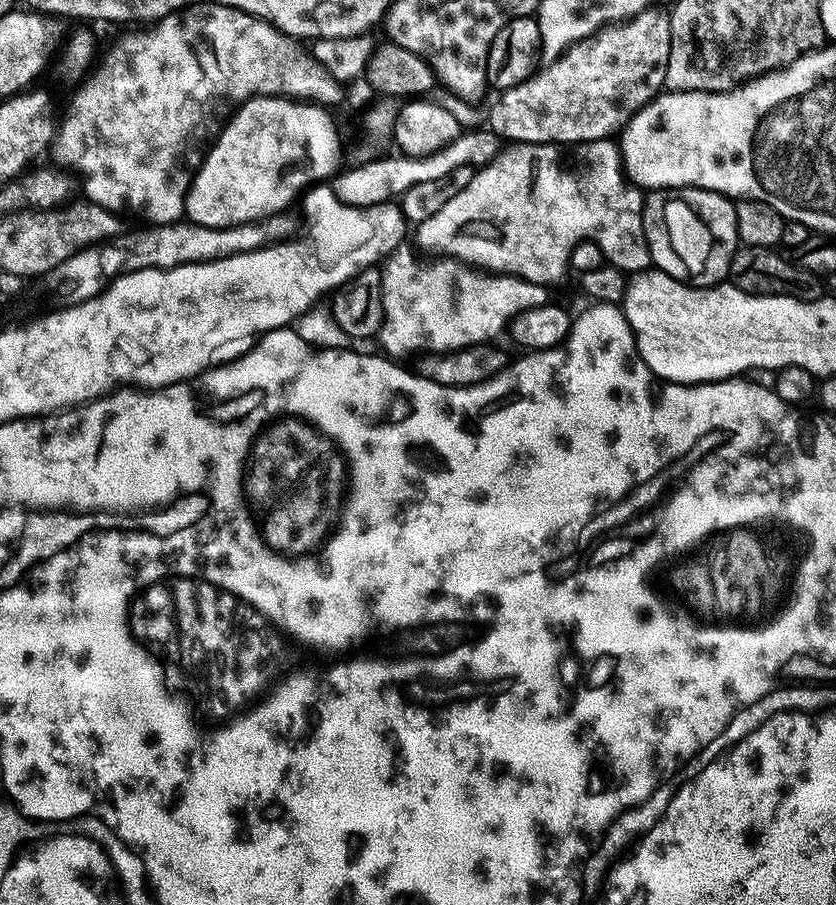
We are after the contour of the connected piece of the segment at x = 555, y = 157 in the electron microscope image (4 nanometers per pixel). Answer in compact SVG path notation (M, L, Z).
M605 138L602 140L589 140L587 144L577 144L575 145L574 151L576 152L573 156L563 156L561 149L554 144L534 144L531 145L527 150L516 150L520 152L512 152L509 156L504 156L505 154L499 155L496 159L491 160L490 163L483 165L479 170L473 171L472 177L470 178L470 182L464 187L462 190L458 190L458 194L454 194L454 198L450 198L450 202L446 202L446 206L442 206L442 210L438 210L438 214L433 214L431 218L426 218L423 220L419 226L415 229L416 232L416 240L415 243L419 245L421 249L425 248L428 252L436 252L432 254L439 254L444 258L451 258L454 260L459 260L461 264L469 265L477 270L483 270L486 272L494 272L497 274L507 274L509 276L521 276L524 280L529 280L534 284L540 284L543 286L553 286L552 284L556 284L560 279L563 278L564 275L568 272L568 259L572 256L572 251L575 250L576 244L580 244L583 240L593 240L594 243L597 244L598 247L604 251L603 259L607 261L607 263L612 264L615 268L619 268L621 272L625 274L635 274L638 272L645 271L652 264L652 255L648 252L648 243L644 240L644 197L645 193L641 191L637 185L629 182L626 179L626 173L622 167L622 161L620 158L620 146L619 143L615 139Z

